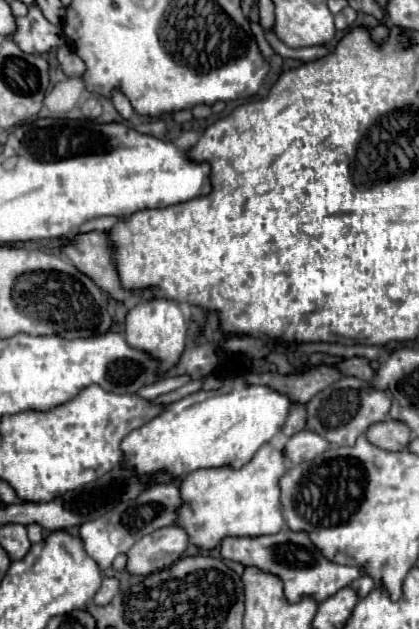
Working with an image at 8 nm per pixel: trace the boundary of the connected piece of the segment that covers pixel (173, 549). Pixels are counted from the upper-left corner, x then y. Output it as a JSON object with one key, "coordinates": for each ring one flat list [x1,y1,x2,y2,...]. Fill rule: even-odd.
{"coordinates":[[163,527,137,541,127,553,129,575,149,575,173,565,187,547,187,533,177,527]]}

